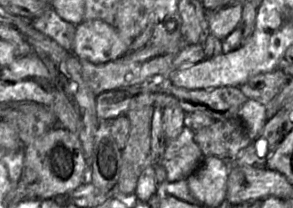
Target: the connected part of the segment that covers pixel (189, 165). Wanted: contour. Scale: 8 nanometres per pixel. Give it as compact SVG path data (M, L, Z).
M185 126L175 140L167 142L161 165L169 182L186 179L204 160L204 155L195 141L195 132Z

